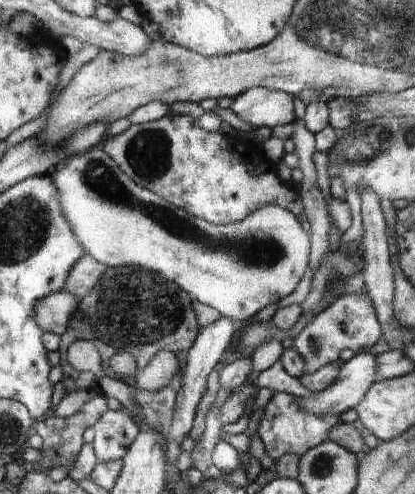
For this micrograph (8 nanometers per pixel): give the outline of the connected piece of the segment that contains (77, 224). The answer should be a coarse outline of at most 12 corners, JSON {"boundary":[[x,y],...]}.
{"boundary":[[94,146],[50,173],[76,239],[248,321],[308,267],[296,216],[213,224]]}

